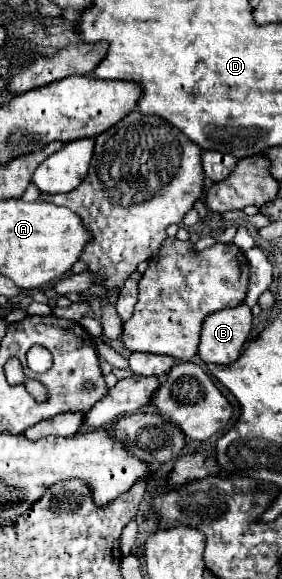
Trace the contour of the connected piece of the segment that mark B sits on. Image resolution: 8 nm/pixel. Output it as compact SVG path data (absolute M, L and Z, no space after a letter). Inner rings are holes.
M246 303L210 313L202 323L198 355L204 363L232 363L242 353L250 329L252 311Z

